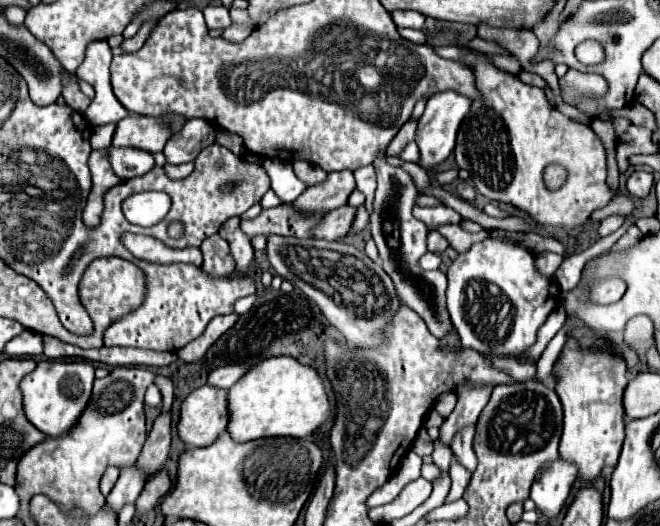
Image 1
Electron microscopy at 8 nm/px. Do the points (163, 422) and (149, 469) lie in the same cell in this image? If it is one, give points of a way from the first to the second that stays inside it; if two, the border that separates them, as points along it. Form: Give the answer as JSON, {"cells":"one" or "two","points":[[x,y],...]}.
{"cells":"one","points":[[147,461]]}

